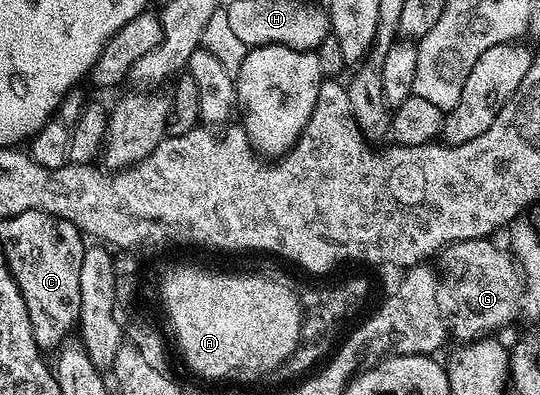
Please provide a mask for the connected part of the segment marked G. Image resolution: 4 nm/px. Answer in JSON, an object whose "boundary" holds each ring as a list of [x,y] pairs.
{"boundary":[[[494,240],[458,241],[449,245],[438,254],[438,268],[441,270],[439,282],[438,303],[443,320],[452,338],[456,337],[459,343],[478,341],[479,338],[498,334],[498,329],[503,329],[515,316],[520,316],[523,308],[523,270],[519,262],[506,248],[498,249]]]}

